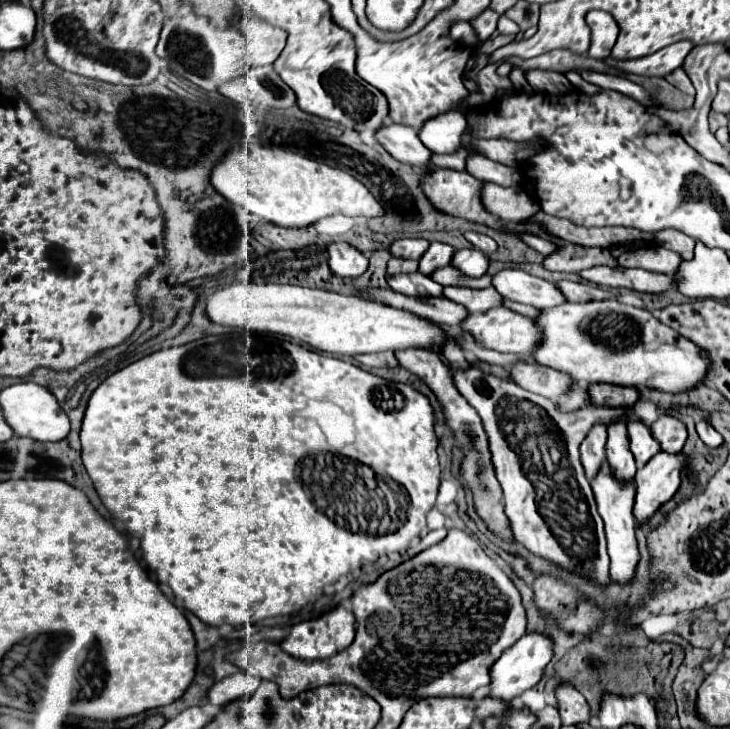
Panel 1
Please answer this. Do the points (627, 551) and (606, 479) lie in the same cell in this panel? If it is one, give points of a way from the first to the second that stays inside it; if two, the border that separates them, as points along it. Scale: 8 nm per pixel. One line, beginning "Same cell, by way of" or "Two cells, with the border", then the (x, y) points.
Same cell, by way of (622, 538), (613, 522)

